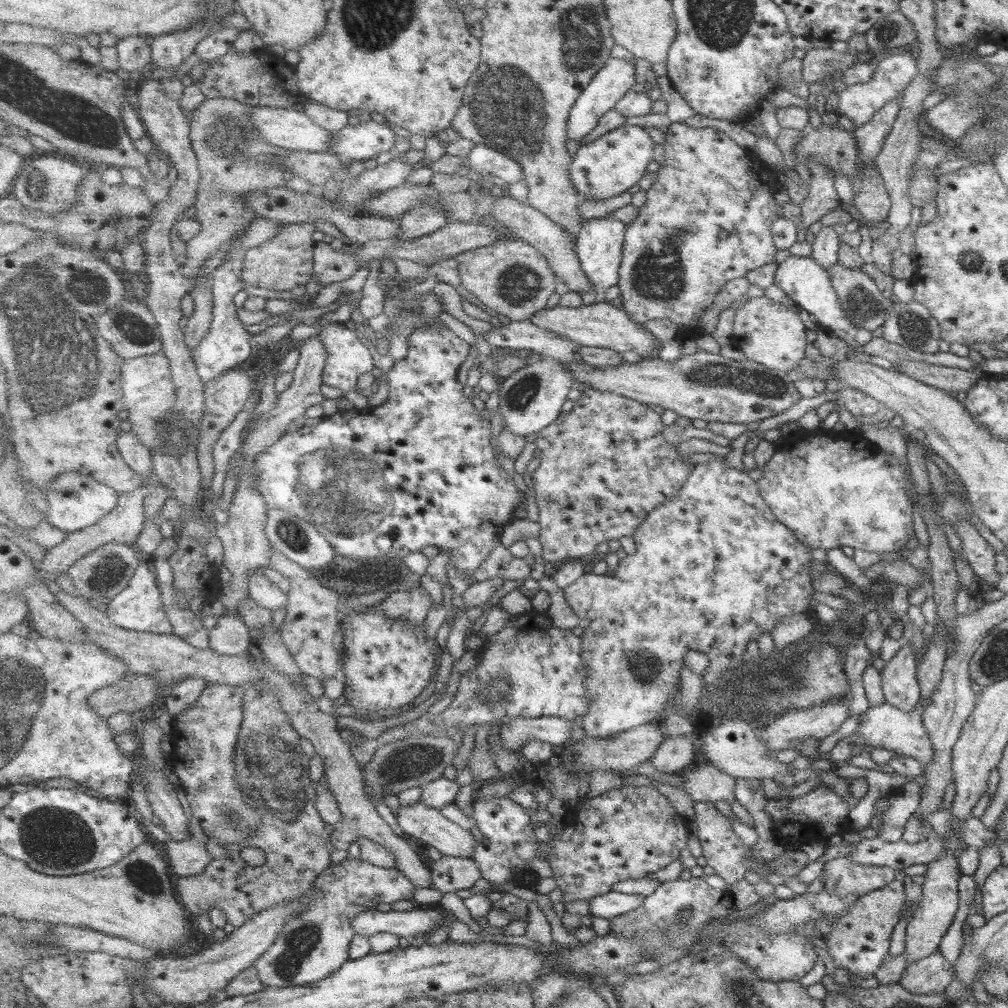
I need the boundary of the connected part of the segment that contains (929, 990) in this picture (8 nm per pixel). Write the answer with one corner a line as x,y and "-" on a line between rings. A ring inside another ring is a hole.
933,952
902,970
899,987
915,995
939,995
953,976
952,967
940,952

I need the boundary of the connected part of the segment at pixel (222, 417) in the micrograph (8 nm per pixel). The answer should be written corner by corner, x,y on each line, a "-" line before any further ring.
240,365
232,368
229,372
221,375
217,383
210,382
207,384
206,409
204,410
204,417
200,422
200,443
198,449
198,462
200,463
202,484
208,487
213,484
215,478
215,464
213,464
213,446
217,440
220,439
220,434
231,426
231,423
237,418
237,415
244,410
252,391
252,369
248,365

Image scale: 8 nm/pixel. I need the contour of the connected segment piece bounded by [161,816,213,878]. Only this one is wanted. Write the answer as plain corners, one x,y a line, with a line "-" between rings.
191,816
189,821
189,839
170,838
161,844
163,854
171,866
171,872
180,877
192,877
201,874
205,866
213,860
203,844
208,836
204,834
198,820

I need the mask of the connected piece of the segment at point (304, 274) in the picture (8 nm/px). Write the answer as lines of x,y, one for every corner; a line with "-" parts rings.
297,223
285,224
280,231
267,242
246,250
242,279
250,286
267,288
275,291
293,290
295,286
307,284
314,274
313,240
315,224

